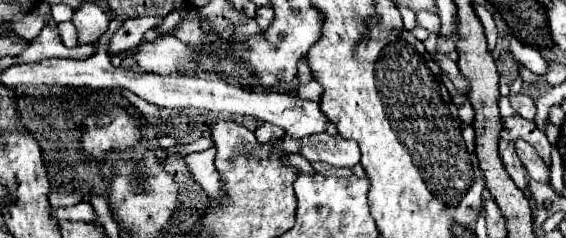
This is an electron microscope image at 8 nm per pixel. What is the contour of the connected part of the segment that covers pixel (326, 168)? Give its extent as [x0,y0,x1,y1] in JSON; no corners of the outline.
[312,162,352,176]

